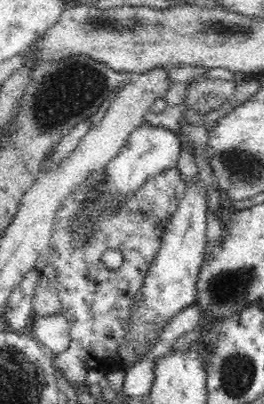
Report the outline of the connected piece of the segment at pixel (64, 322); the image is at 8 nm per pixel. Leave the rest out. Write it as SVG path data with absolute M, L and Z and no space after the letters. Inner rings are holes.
M61 312L47 316L34 315L33 317L31 335L45 350L56 356L69 348L70 322Z

